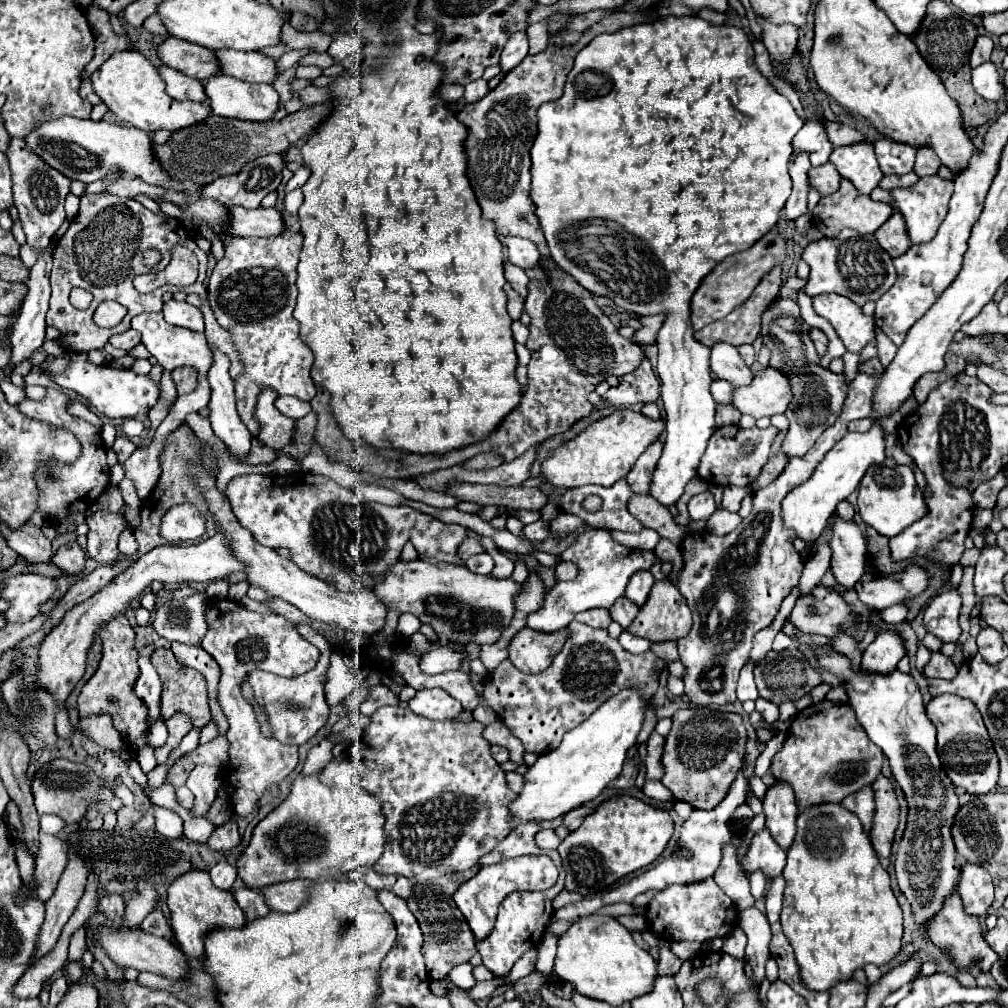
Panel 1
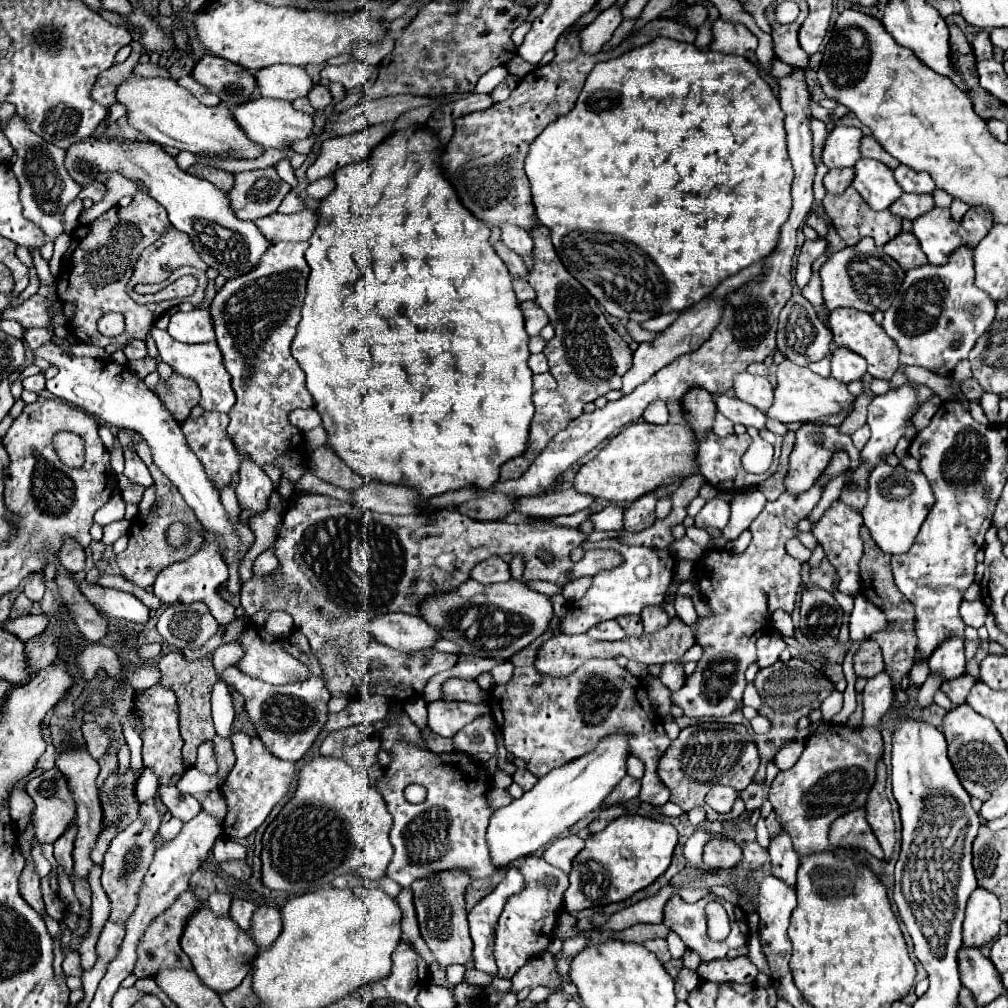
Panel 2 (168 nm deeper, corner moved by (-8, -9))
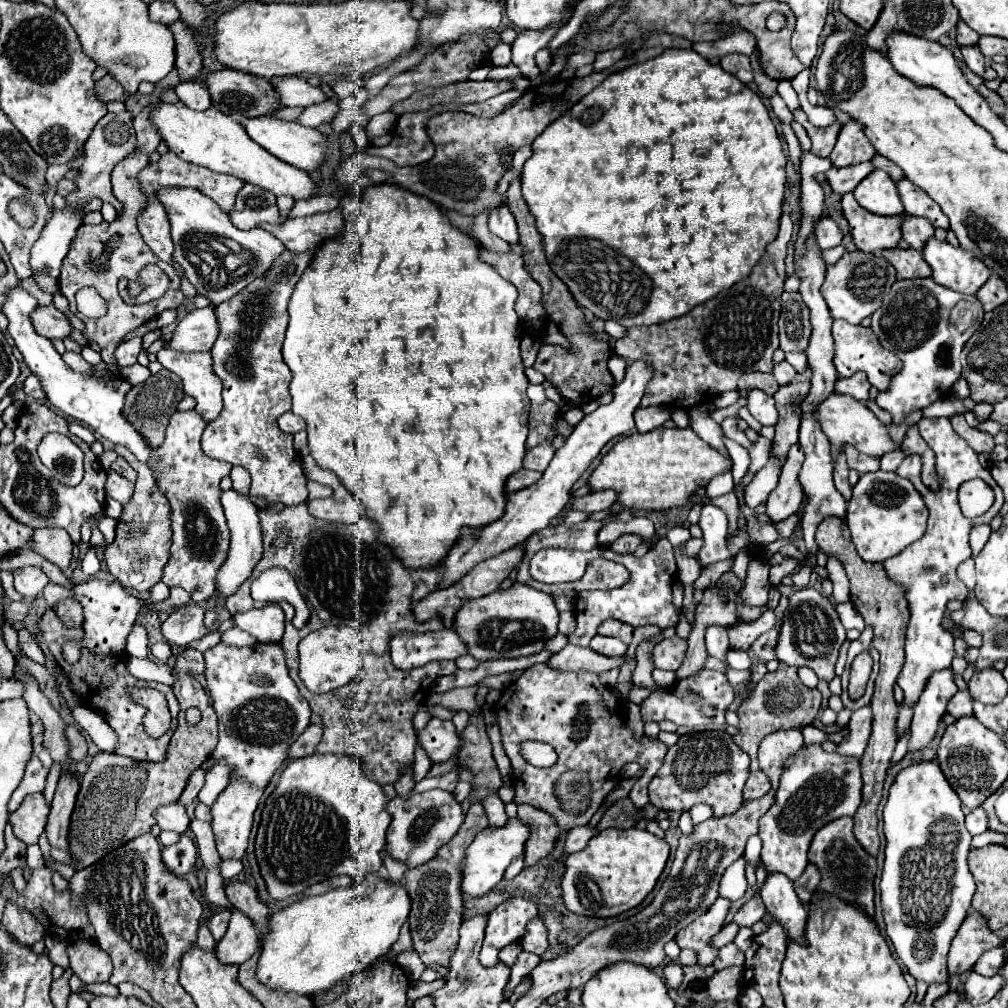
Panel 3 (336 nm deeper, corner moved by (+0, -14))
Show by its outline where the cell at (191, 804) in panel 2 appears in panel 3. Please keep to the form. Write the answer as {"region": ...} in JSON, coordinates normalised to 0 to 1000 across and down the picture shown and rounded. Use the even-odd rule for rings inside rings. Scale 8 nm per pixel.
{"region":[[[177,796],[167,798],[167,800],[159,800],[153,806],[153,812],[155,812],[155,817],[159,819],[159,823],[171,823],[171,825],[177,825],[177,827],[183,827],[187,817],[188,817],[185,802]]]}

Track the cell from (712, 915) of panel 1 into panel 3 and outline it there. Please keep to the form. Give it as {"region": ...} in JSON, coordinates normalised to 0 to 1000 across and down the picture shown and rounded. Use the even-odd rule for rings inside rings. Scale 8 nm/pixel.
{"region":[[[712,891],[700,907],[696,907],[685,919],[681,919],[671,927],[671,935],[675,940],[687,940],[692,944],[694,958],[704,958],[712,946],[710,940],[702,938],[702,935],[708,927],[716,923],[722,901],[724,901],[724,893]]]}

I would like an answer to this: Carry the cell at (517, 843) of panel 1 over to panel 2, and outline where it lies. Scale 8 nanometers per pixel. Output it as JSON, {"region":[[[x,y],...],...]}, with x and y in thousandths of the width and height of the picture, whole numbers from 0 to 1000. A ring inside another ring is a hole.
{"region":[[[532,848],[516,850],[512,854],[506,854],[504,858],[498,858],[496,862],[500,864],[500,862],[508,862],[508,860],[522,868],[522,882],[502,894],[494,920],[492,920],[490,949],[494,955],[494,969],[500,969],[500,971],[508,971],[508,967],[518,957],[522,957],[526,951],[538,947],[544,941],[546,934],[552,930],[550,920],[552,920],[554,908],[560,900],[560,886],[563,882],[563,868],[558,862],[540,854],[540,850],[532,850]],[[542,868],[554,870],[554,880],[550,884],[544,884],[534,878],[534,874],[538,876],[538,870],[542,870]]]}

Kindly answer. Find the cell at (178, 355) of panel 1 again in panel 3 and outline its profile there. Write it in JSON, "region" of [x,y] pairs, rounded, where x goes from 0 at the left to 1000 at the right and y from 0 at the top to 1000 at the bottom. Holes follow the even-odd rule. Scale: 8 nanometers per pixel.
{"region":[[[163,343],[157,349],[157,359],[177,371],[183,379],[183,389],[194,397],[194,409],[210,419],[220,409],[220,377],[210,367],[210,353],[200,349],[175,349]]]}

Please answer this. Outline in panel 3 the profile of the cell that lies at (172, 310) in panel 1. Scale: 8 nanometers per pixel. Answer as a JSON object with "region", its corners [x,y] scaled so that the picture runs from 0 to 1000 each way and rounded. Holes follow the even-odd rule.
{"region":[[[210,304],[190,308],[177,319],[169,345],[177,349],[208,349],[216,329],[216,315]]]}

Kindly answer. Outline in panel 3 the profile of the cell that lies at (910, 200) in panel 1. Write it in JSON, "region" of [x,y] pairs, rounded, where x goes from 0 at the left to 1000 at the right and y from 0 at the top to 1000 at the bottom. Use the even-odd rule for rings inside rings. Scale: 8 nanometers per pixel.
{"region":[[[929,236],[919,240],[915,254],[925,264],[927,280],[954,292],[968,292],[982,276],[980,266],[966,252],[946,246],[940,240],[931,240]]]}

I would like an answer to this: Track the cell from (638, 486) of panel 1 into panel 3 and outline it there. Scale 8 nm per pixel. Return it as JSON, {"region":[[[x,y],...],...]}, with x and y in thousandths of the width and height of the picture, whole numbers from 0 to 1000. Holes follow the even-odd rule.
{"region":[[[621,530],[621,532],[613,534],[613,536],[605,542],[605,546],[609,546],[611,550],[629,550],[629,546],[631,546],[635,540],[637,540],[637,536],[635,536],[633,532]]]}

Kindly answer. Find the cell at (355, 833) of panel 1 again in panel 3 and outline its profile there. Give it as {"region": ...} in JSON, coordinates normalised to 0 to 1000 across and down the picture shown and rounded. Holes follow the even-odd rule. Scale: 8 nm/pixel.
{"region":[[[310,748],[290,754],[282,760],[272,786],[264,792],[260,813],[254,827],[254,851],[266,887],[272,893],[282,893],[300,887],[306,879],[329,869],[345,867],[351,873],[365,865],[379,863],[379,843],[383,839],[383,823],[389,812],[383,804],[383,788],[379,780],[361,768],[355,750]]]}

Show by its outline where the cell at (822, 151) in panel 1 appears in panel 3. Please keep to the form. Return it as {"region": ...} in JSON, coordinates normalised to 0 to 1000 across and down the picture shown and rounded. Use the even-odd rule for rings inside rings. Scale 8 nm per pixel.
{"region":[[[849,119],[835,125],[831,133],[831,141],[823,153],[823,159],[827,165],[847,165],[853,161],[859,161],[869,155],[869,149],[865,149],[863,139],[857,133],[857,125]]]}

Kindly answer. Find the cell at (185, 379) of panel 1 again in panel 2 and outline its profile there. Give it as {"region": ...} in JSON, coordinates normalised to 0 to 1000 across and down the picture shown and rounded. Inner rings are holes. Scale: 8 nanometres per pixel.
{"region":[[[173,370],[167,378],[157,380],[157,394],[173,412],[173,416],[181,420],[183,416],[187,416],[190,404],[198,400],[198,386],[196,382],[192,382],[192,378]]]}

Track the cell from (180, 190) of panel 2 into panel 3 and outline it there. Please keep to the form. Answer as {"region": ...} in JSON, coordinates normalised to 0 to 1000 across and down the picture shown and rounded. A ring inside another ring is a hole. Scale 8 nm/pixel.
{"region":[[[165,187],[159,188],[159,198],[167,210],[171,222],[173,252],[171,258],[183,268],[183,274],[194,286],[194,292],[206,296],[210,304],[228,298],[232,292],[240,290],[250,278],[262,274],[270,260],[284,248],[284,244],[260,226],[248,230],[236,228],[226,212],[216,208],[212,198],[204,196],[196,188],[188,187]],[[216,264],[216,274],[204,274]]]}

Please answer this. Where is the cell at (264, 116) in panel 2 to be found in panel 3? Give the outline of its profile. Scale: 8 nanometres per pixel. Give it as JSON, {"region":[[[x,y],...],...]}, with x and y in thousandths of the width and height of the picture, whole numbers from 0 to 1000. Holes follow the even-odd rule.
{"region":[[[258,115],[258,117],[244,117],[240,121],[244,133],[254,141],[258,143],[262,149],[266,149],[270,155],[274,155],[276,159],[284,161],[284,163],[290,163],[298,169],[304,169],[304,171],[312,171],[321,159],[323,159],[323,151],[325,151],[325,135],[315,131],[313,127],[304,127],[304,125],[298,125],[294,121],[282,121],[274,115]]]}

